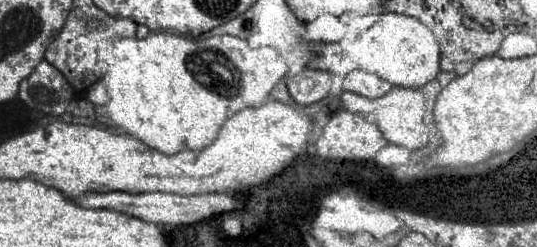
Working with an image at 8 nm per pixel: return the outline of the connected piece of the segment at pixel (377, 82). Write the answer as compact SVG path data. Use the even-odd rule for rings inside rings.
M352 71L344 77L342 83L342 91L350 91L368 99L378 99L382 95L386 95L392 89L392 85L384 79L380 79L378 75L372 73L364 73L364 71Z

